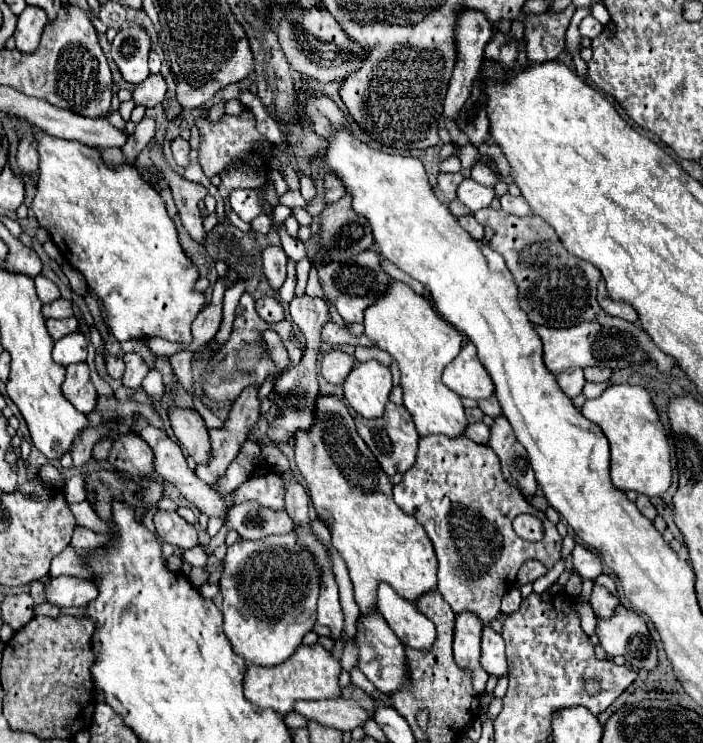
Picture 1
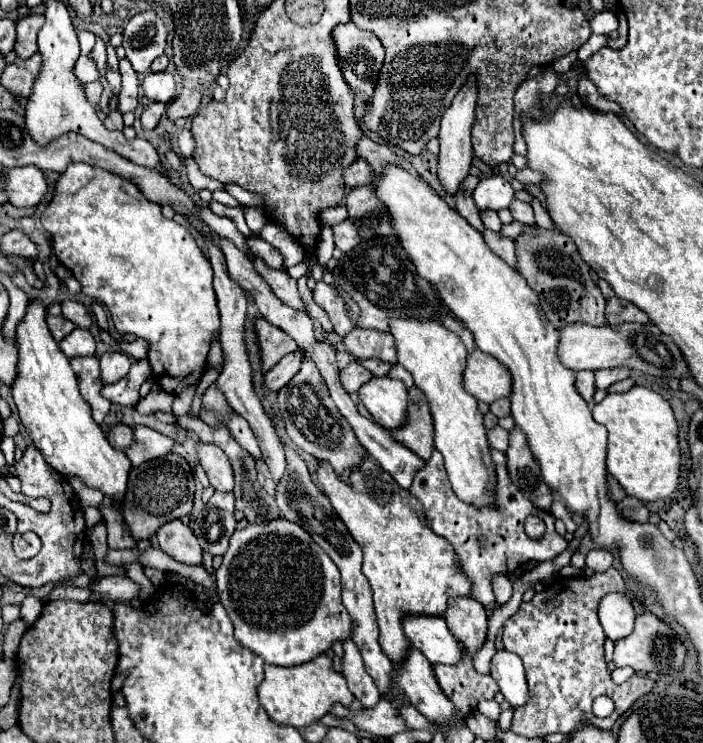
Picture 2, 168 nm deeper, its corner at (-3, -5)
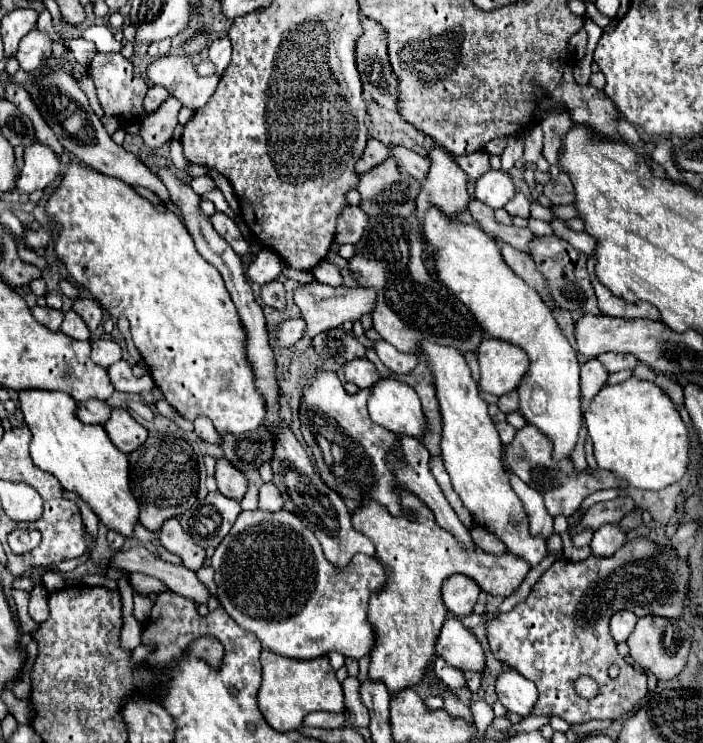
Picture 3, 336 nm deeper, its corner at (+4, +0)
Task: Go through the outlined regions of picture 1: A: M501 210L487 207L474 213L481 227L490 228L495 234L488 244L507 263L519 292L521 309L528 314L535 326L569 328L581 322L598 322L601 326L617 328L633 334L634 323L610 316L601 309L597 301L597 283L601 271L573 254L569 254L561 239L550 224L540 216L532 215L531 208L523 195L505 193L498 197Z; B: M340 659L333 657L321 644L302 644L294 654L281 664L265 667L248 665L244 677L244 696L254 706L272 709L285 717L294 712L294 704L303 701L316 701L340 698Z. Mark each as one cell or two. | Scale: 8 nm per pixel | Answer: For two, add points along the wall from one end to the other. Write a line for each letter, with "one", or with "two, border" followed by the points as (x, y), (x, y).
A: two, border (502, 208), (505, 212), (515, 215), (531, 215)
B: one

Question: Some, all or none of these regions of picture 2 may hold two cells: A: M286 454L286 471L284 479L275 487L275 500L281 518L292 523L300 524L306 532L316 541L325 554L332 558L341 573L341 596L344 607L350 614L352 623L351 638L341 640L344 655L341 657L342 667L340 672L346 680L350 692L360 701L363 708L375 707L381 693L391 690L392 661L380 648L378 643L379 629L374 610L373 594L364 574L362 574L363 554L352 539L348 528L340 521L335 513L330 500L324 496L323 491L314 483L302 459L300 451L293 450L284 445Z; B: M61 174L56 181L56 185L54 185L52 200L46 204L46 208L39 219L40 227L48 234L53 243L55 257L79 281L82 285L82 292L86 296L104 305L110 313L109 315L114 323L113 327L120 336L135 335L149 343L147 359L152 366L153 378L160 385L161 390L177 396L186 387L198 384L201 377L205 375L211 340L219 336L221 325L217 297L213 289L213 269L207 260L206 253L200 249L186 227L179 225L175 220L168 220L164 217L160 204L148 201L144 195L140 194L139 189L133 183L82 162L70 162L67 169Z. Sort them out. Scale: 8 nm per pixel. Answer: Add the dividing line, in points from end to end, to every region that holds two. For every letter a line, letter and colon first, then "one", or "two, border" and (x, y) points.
A: two, border (351, 638), (350, 640), (359, 651), (364, 670), (381, 692)
B: one

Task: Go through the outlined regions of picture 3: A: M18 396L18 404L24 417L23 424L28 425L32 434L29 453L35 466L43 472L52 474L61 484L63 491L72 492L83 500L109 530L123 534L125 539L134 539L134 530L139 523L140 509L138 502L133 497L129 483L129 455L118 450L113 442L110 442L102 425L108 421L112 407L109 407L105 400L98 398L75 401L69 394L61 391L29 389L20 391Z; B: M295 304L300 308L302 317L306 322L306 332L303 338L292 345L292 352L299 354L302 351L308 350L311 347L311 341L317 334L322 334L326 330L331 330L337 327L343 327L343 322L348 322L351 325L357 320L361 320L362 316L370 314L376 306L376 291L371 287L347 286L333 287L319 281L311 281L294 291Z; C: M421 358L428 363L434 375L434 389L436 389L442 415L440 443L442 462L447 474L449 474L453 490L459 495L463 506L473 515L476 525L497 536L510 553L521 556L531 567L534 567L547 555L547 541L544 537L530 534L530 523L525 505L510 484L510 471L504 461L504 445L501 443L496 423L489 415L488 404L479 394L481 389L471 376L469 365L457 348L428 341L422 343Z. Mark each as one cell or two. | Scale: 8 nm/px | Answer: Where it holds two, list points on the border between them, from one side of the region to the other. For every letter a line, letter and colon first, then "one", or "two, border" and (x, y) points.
A: two, border (76, 401), (75, 414), (82, 421), (101, 425)
B: one
C: one

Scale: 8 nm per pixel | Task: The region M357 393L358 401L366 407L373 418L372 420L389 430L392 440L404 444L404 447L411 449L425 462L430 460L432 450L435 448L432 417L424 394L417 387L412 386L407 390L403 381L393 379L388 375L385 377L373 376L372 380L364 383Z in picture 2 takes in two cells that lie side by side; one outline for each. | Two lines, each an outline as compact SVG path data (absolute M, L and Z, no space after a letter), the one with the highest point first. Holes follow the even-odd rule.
M388 375L373 376L357 393L358 401L366 407L372 420L384 429L396 429L406 420L409 397L403 381Z
M415 386L408 390L408 397L406 420L400 424L400 427L389 430L389 434L392 440L404 444L404 447L411 449L416 456L428 462L435 448L428 402Z

